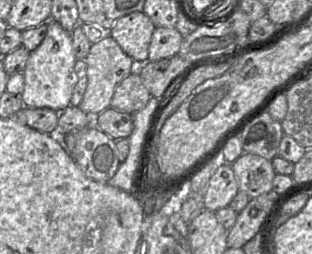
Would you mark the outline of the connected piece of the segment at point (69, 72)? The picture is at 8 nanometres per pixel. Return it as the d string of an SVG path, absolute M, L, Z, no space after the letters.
M49 20L45 38L30 52L23 71L25 84L21 100L24 107L50 108L58 113L69 107L76 84L75 62L71 32L66 31L57 21Z

